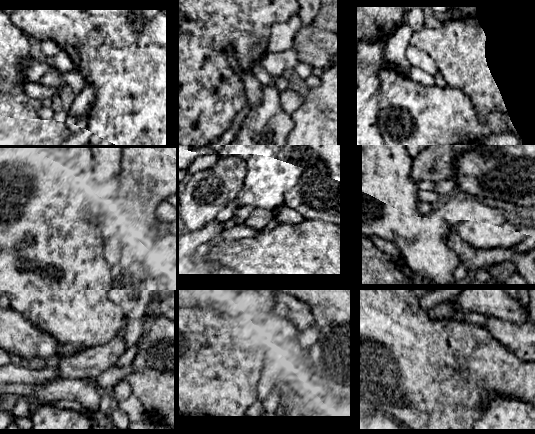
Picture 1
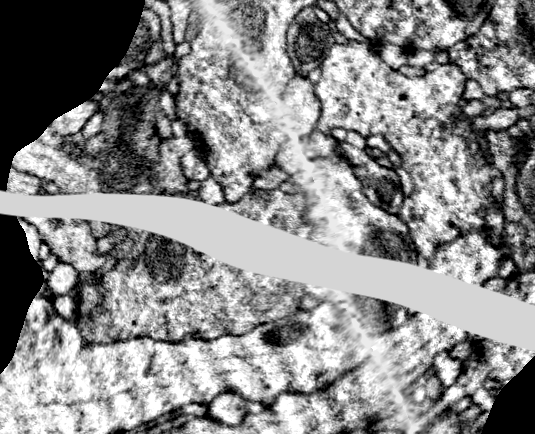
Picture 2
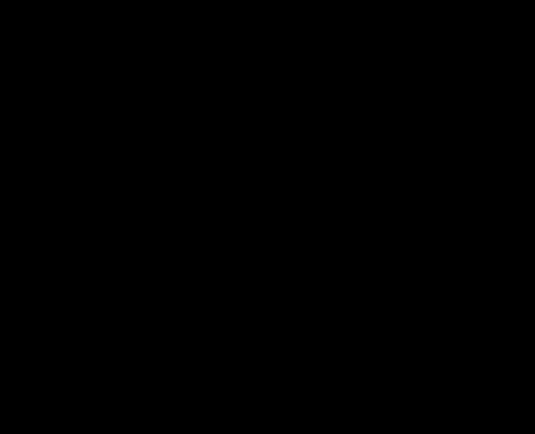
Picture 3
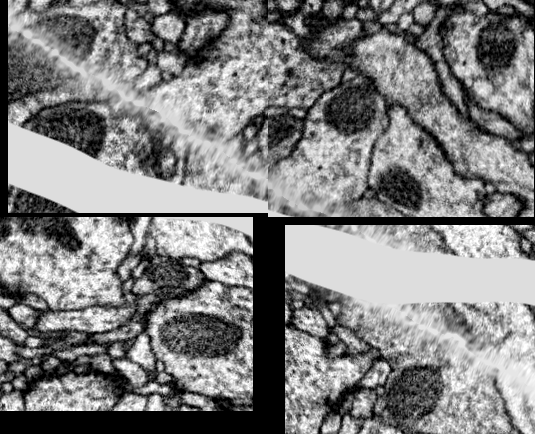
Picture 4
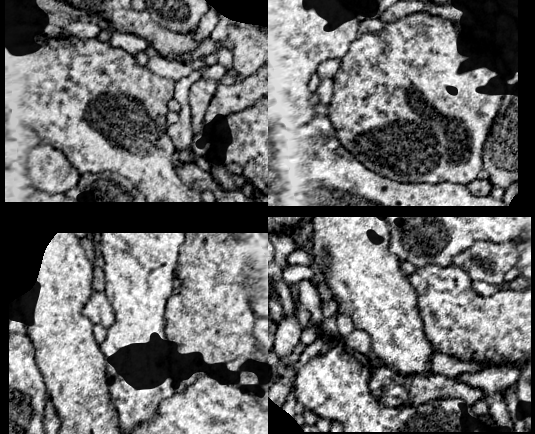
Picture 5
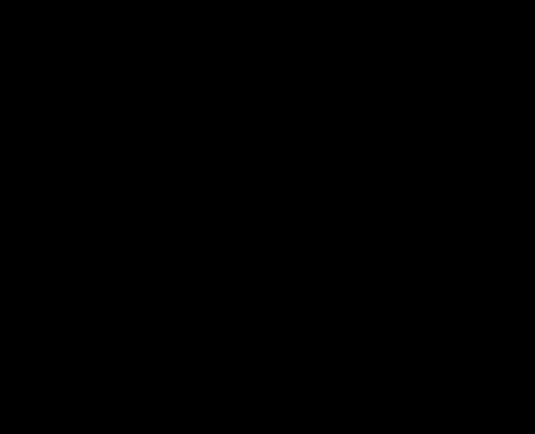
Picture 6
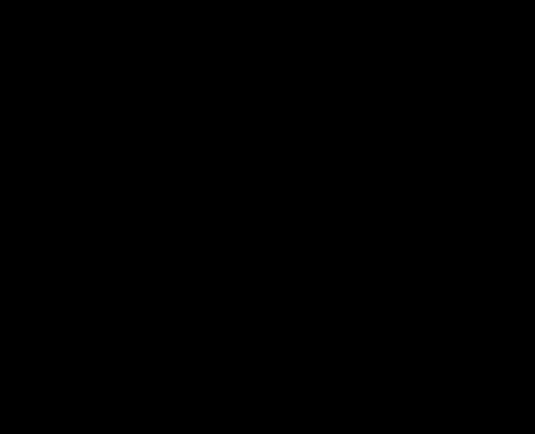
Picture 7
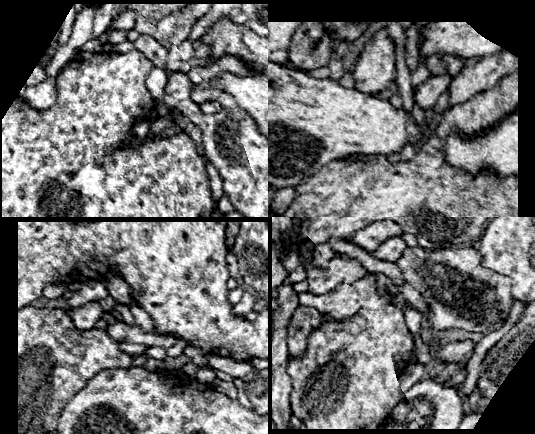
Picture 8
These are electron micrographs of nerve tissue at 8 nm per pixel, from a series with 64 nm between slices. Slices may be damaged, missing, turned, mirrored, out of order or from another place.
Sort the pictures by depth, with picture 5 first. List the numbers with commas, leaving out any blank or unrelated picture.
5, 2, 4, 8, 1

